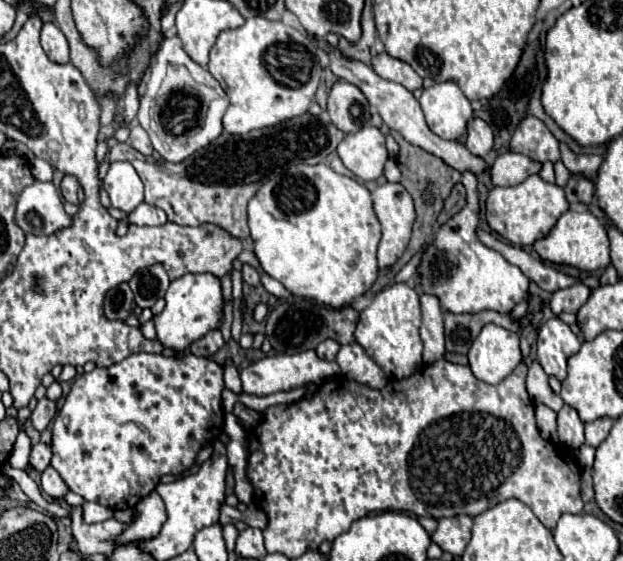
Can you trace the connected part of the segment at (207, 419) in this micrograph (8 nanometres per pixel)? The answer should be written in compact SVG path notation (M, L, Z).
M139 352L139 354L131 354L129 358L125 358L119 364L111 364L107 368L97 366L93 372L79 376L73 386L71 392L65 398L63 408L59 410L55 422L53 422L53 458L51 458L51 466L59 472L59 476L63 478L63 482L69 486L71 492L83 496L87 502L97 502L101 506L107 506L111 510L125 510L125 508L133 508L141 498L145 498L149 492L155 490L155 486L159 484L159 478L163 474L183 474L185 470L189 470L195 464L195 458L199 454L199 450L211 442L215 442L221 432L223 432L223 406L221 406L221 392L223 392L223 368L209 360L209 358L199 358L193 354L187 354L183 360L177 358L165 358L161 354L149 354L149 352Z

